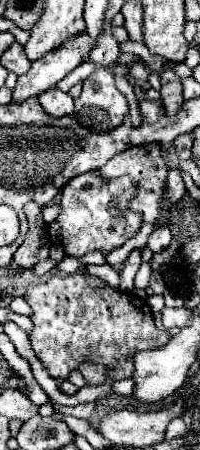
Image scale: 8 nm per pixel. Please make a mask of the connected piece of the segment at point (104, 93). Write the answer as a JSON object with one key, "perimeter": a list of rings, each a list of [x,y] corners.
{"perimeter":[[[97,68],[83,80],[83,92],[75,98],[75,118],[85,128],[99,128],[97,132],[111,132],[123,124],[129,112],[127,100],[115,88],[115,78],[109,68]]]}

